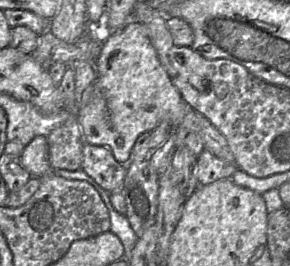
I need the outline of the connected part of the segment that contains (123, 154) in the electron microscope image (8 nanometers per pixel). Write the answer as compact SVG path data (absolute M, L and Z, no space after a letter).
M131 21L118 31L107 35L102 43L101 52L96 60L98 77L88 102L77 113L77 121L82 131L84 143L108 148L114 158L127 165L136 139L146 131L152 131L161 122L167 122L173 129L187 128L194 131L202 140L204 148L218 158L235 163L226 138L201 113L194 110L180 95L168 73L162 66L144 24Z

